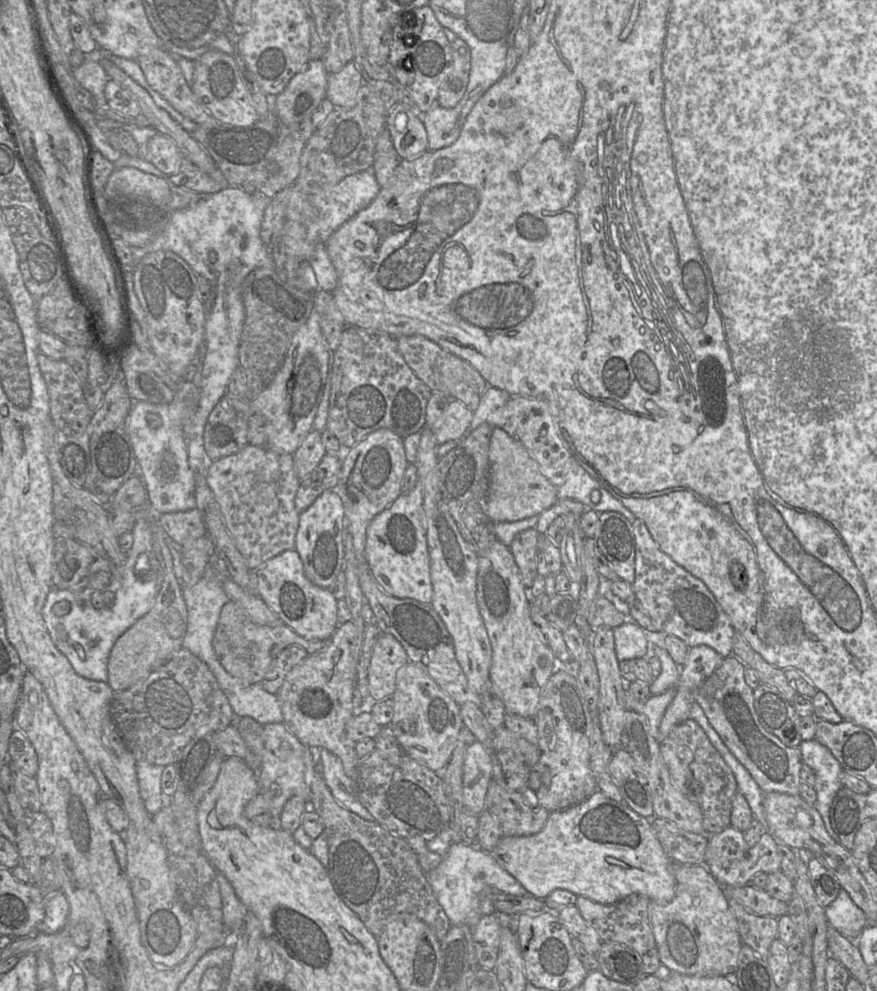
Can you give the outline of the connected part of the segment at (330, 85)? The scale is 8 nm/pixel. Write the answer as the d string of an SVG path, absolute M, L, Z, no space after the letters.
M351 62L341 71L328 75L326 97L335 107L352 108L358 102L358 94L363 85L361 71Z

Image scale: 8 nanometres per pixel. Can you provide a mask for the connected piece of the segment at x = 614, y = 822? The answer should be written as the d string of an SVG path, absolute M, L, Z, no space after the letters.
M600 791L580 804L550 812L545 826L536 834L502 837L491 854L533 897L541 900L556 889L570 891L603 905L614 904L632 894L647 896L653 903L666 904L676 894L673 861L658 840L651 819L640 816L622 801L614 801Z

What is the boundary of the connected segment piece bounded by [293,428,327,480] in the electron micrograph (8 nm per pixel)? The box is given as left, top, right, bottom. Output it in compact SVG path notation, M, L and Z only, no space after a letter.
M313 428L293 454L295 472L300 480L319 465L326 453L321 433Z

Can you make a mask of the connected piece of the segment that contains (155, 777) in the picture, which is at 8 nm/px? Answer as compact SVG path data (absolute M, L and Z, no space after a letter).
M136 761L136 774L141 798L150 815L158 813L163 804L161 775L165 766Z

